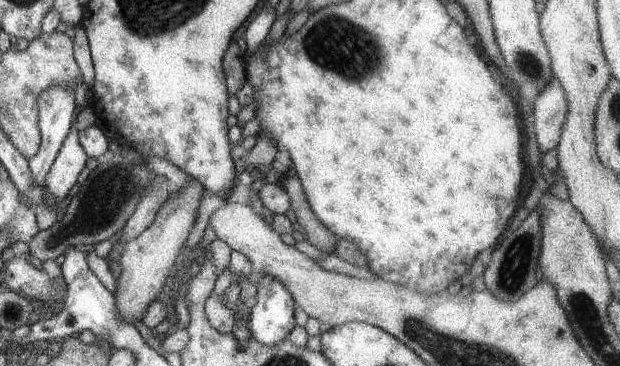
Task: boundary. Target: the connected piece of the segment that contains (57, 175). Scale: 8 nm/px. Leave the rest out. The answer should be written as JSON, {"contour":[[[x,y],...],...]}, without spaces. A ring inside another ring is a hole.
{"contour":[[[71,126],[68,130],[60,147],[50,169],[44,176],[44,186],[55,201],[62,200],[68,195],[69,190],[77,183],[77,177],[88,160],[84,150],[78,144],[75,126]]]}

